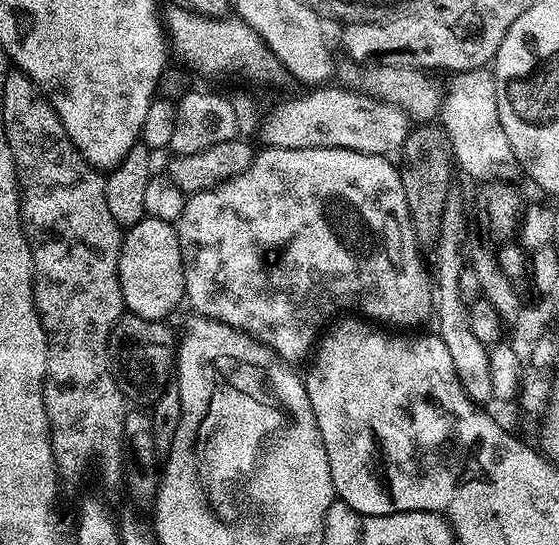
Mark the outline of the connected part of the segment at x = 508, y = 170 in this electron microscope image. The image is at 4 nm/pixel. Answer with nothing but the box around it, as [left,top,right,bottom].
[439,69,518,184]

